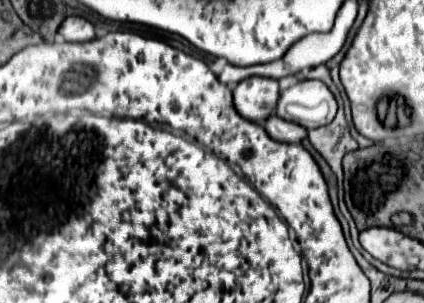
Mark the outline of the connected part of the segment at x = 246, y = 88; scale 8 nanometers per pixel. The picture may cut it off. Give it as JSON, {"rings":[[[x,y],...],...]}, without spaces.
{"rings":[[[252,76],[238,82],[236,88],[232,90],[232,96],[234,108],[236,112],[240,112],[240,116],[256,124],[262,124],[262,120],[266,120],[274,112],[280,90],[276,80]]]}

